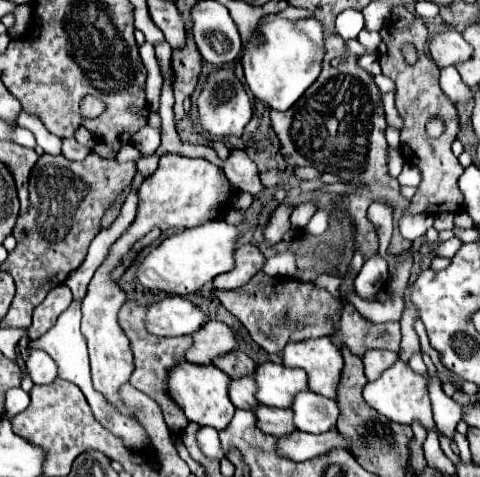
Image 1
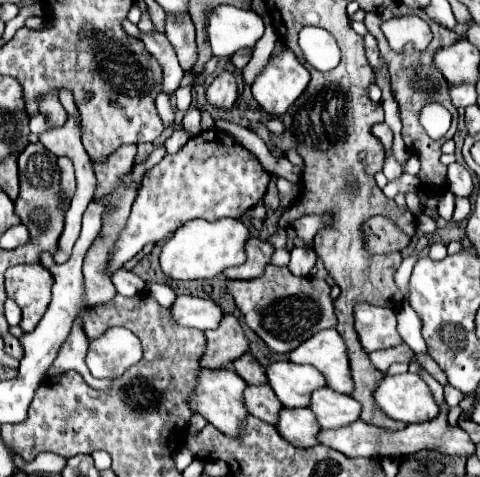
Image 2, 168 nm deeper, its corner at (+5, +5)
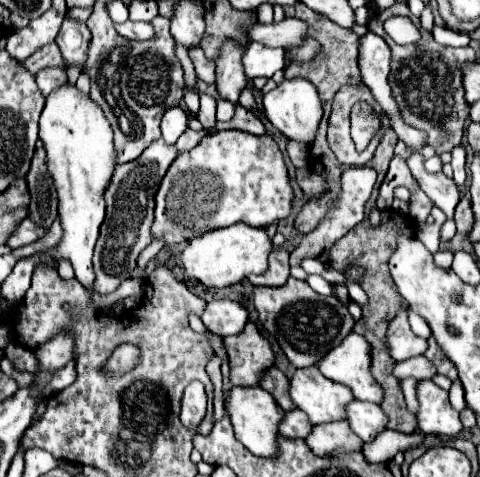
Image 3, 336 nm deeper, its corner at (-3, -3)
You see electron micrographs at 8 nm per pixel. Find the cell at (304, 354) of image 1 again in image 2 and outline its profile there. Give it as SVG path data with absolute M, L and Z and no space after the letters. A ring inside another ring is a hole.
M320 330L298 348L288 352L288 360L294 364L312 364L326 378L326 386L340 394L352 392L352 376L348 368L348 356L344 340L332 330Z

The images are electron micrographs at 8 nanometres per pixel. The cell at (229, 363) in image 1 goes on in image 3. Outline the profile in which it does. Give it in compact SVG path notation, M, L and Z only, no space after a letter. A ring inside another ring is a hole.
M272 366L272 368L264 374L260 386L274 396L274 400L278 402L278 406L280 406L284 412L290 412L290 410L296 408L296 404L292 402L292 398L290 398L290 394L288 394L288 388L290 388L288 378L284 380L284 374L282 374L276 366Z

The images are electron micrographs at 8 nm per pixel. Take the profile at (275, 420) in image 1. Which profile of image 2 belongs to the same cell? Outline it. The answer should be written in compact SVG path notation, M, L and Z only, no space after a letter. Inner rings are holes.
M282 408L276 424L278 434L292 446L316 446L316 418L308 408Z

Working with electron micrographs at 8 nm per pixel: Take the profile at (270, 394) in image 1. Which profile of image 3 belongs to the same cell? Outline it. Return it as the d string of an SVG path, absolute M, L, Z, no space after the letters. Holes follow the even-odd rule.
M316 366L300 368L294 372L294 376L290 380L290 396L292 396L294 404L298 404L298 408L310 416L312 424L346 420L346 406L354 400L354 394L352 394L352 390L348 390L348 386L328 380Z

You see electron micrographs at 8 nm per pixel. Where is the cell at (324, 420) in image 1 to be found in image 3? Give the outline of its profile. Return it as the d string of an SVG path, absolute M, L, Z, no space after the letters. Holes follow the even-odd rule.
M354 400L348 406L348 422L350 422L350 428L364 442L372 442L382 430L386 430L388 418L386 418L384 410L380 408L380 404Z

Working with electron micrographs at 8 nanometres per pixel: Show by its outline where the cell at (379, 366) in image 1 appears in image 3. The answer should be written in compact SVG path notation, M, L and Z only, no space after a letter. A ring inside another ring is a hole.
M414 356L410 360L398 362L396 368L394 368L394 376L400 378L400 380L408 378L408 376L412 376L416 380L428 380L434 374L438 374L436 366L428 358L424 358L424 356Z

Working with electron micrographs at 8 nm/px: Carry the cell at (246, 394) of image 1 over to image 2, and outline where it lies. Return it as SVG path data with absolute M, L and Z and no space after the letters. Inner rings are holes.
M268 384L246 386L244 406L248 408L248 414L252 414L268 424L276 424L276 412L280 412L280 408L282 408L280 400L276 400L276 396Z

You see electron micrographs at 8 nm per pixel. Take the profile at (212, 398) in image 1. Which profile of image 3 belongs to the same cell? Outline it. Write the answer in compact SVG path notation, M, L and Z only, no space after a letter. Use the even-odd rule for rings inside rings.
M260 386L256 388L236 388L230 390L230 400L226 406L226 412L232 420L236 438L256 456L262 458L274 458L278 454L278 438L280 438L280 422L284 420L284 410L276 404L276 400Z

